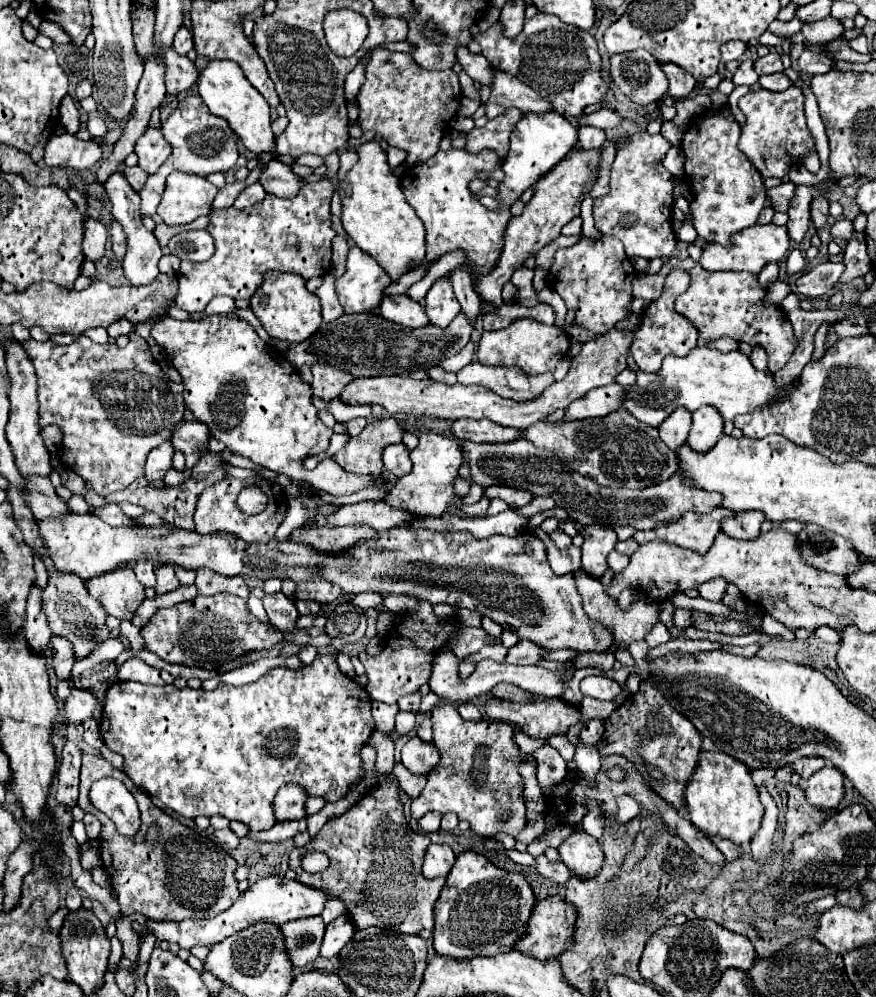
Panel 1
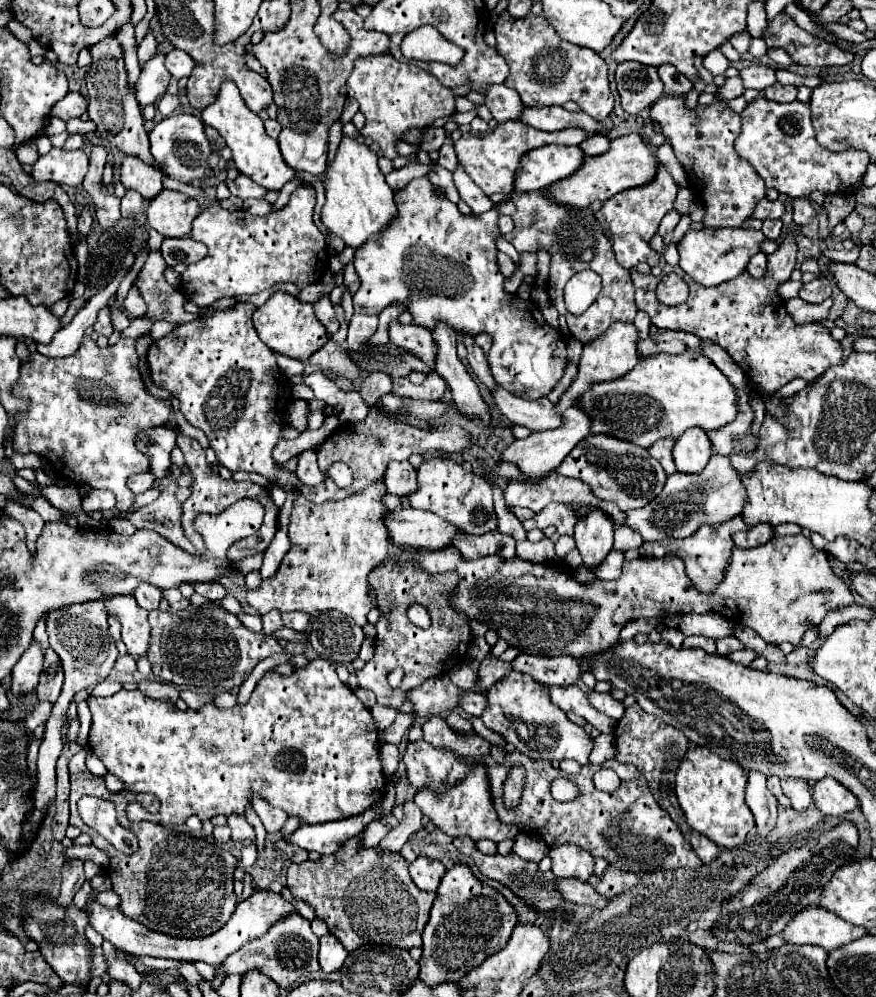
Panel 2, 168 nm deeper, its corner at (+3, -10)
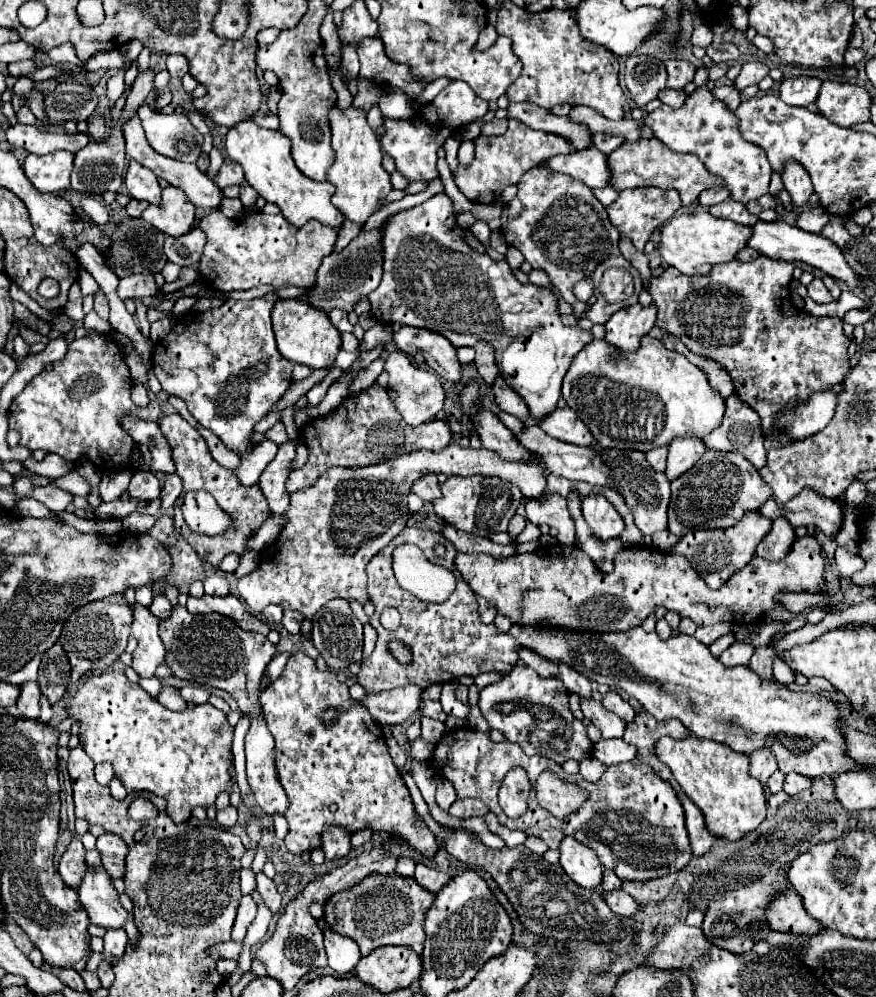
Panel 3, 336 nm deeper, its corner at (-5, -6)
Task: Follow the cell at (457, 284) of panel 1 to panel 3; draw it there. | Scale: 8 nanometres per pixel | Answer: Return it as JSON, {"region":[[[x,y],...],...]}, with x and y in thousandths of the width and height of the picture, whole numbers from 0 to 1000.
{"region":[[[567,378],[565,384],[563,384],[563,394],[565,394],[565,402],[567,406],[572,408],[572,412],[576,414],[583,414],[586,418],[599,422],[604,418],[604,410],[599,406],[599,402],[572,380]]]}

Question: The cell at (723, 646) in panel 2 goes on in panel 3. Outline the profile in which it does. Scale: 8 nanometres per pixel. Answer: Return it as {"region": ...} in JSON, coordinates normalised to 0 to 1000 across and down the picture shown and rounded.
{"region":[[[839,643],[828,655],[821,657],[821,663],[828,669],[841,669],[841,667],[853,667],[857,657],[860,657],[860,647],[848,645],[848,643]]]}

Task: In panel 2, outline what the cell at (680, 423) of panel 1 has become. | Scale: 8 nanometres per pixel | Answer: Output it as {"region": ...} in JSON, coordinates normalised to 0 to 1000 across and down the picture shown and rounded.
{"region":[[[759,438],[759,440],[752,440],[750,444],[745,444],[745,448],[741,450],[741,454],[757,466],[757,470],[759,470],[761,476],[766,476],[766,474],[773,472],[771,464],[768,464],[768,456],[766,456],[768,444],[771,444],[768,438]]]}

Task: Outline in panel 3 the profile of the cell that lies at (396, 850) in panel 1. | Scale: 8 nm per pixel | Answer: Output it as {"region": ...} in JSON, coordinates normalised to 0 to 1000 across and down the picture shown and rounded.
{"region":[[[421,878],[414,882],[412,888],[382,896],[371,906],[373,928],[382,936],[403,942],[410,948],[412,960],[421,958],[430,950],[439,950],[439,948],[469,950],[471,946],[485,944],[483,922],[497,902],[494,896],[478,890],[474,882],[458,878]]]}

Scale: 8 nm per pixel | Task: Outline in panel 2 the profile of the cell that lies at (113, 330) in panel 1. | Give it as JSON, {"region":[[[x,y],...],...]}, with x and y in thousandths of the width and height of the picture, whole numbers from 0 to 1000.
{"region":[[[120,308],[120,310],[115,310],[113,312],[113,320],[111,320],[111,324],[106,326],[106,330],[108,330],[108,334],[111,336],[120,336],[120,338],[127,338],[129,336],[129,322],[127,322],[127,312],[124,312],[124,308]]]}

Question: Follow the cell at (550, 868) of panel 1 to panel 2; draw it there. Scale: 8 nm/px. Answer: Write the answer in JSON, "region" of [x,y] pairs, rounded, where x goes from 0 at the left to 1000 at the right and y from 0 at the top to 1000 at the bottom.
{"region":[[[634,882],[636,886],[636,894],[643,902],[654,904],[654,906],[670,906],[677,908],[682,912],[691,910],[693,902],[686,900],[684,896],[679,896],[679,892],[672,886],[666,886],[661,882]]]}

